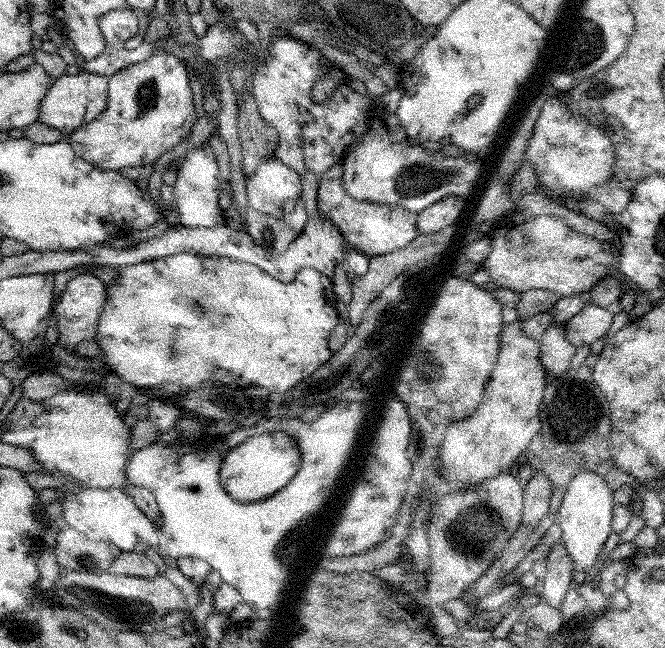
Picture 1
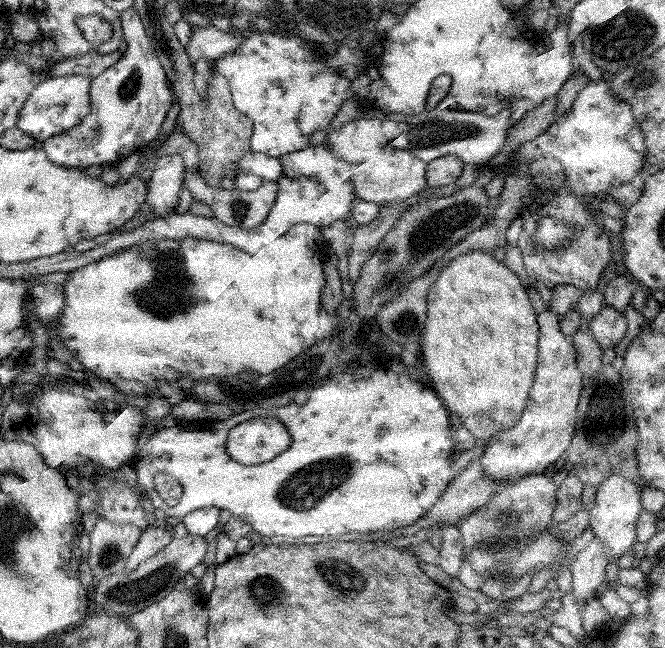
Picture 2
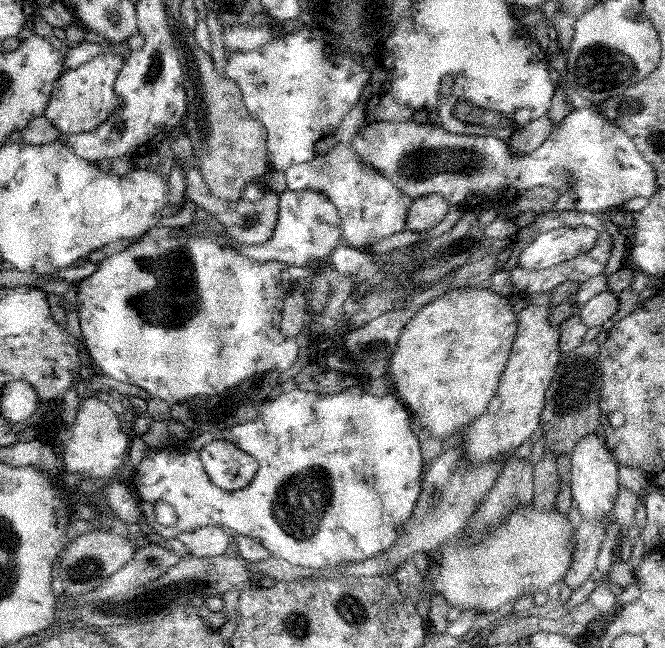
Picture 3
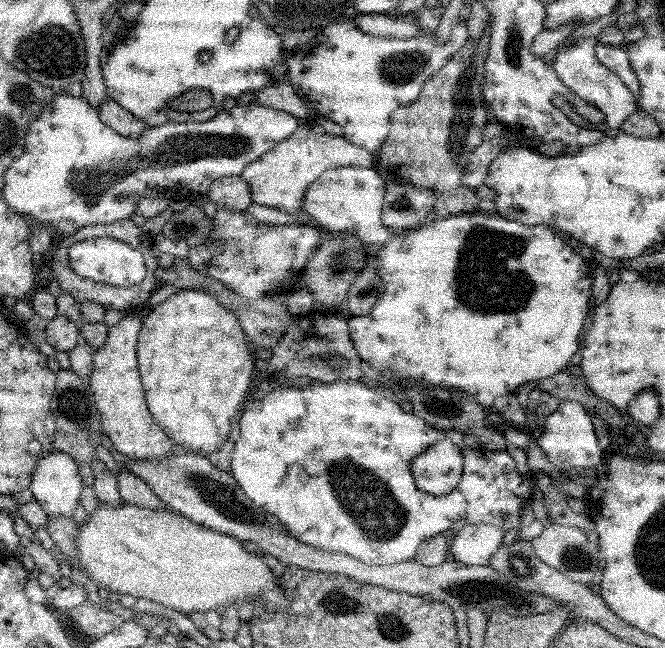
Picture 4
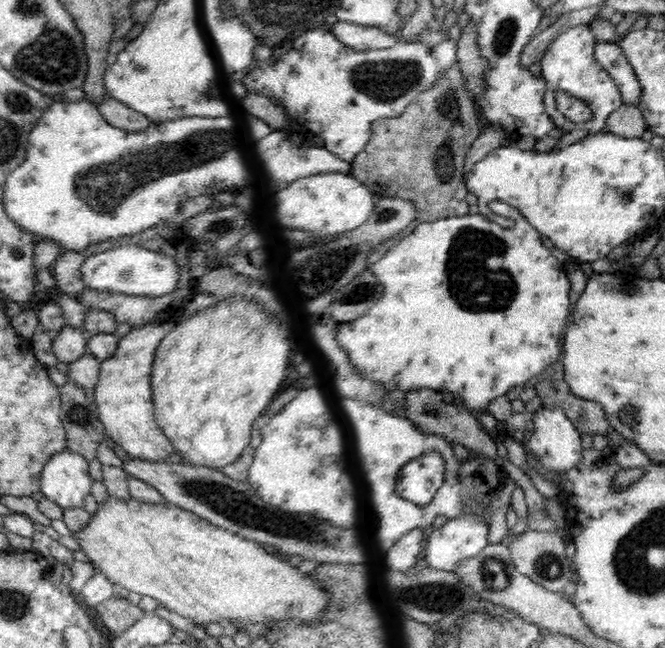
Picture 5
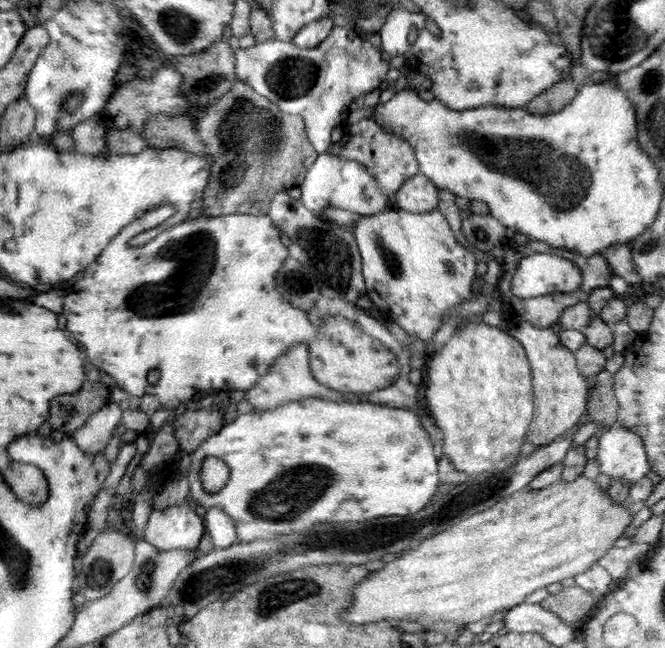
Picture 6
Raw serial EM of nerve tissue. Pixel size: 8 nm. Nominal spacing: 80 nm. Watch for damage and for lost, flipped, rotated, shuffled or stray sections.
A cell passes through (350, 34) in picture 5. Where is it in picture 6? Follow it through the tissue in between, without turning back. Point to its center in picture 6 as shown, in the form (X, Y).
(316, 33)

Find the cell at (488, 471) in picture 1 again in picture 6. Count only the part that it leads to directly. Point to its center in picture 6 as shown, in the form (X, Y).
(560, 391)

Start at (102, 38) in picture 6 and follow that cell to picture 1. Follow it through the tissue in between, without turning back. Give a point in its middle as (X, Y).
(74, 101)

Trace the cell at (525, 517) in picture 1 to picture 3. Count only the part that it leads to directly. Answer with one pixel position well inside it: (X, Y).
(547, 484)

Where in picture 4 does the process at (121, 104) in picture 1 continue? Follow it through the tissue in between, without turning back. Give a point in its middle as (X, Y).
(518, 88)

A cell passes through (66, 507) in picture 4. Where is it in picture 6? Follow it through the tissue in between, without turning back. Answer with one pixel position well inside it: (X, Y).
(622, 456)

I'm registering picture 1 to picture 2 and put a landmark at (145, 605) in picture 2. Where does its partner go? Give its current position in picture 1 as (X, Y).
(128, 626)

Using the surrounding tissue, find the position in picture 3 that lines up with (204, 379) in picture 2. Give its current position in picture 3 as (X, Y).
(170, 397)

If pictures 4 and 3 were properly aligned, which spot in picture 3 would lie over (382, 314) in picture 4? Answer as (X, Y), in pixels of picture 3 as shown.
(267, 332)

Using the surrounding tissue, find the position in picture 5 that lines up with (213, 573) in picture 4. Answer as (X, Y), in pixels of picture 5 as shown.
(224, 577)

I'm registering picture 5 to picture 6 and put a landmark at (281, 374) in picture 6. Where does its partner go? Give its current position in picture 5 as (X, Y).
(365, 377)

